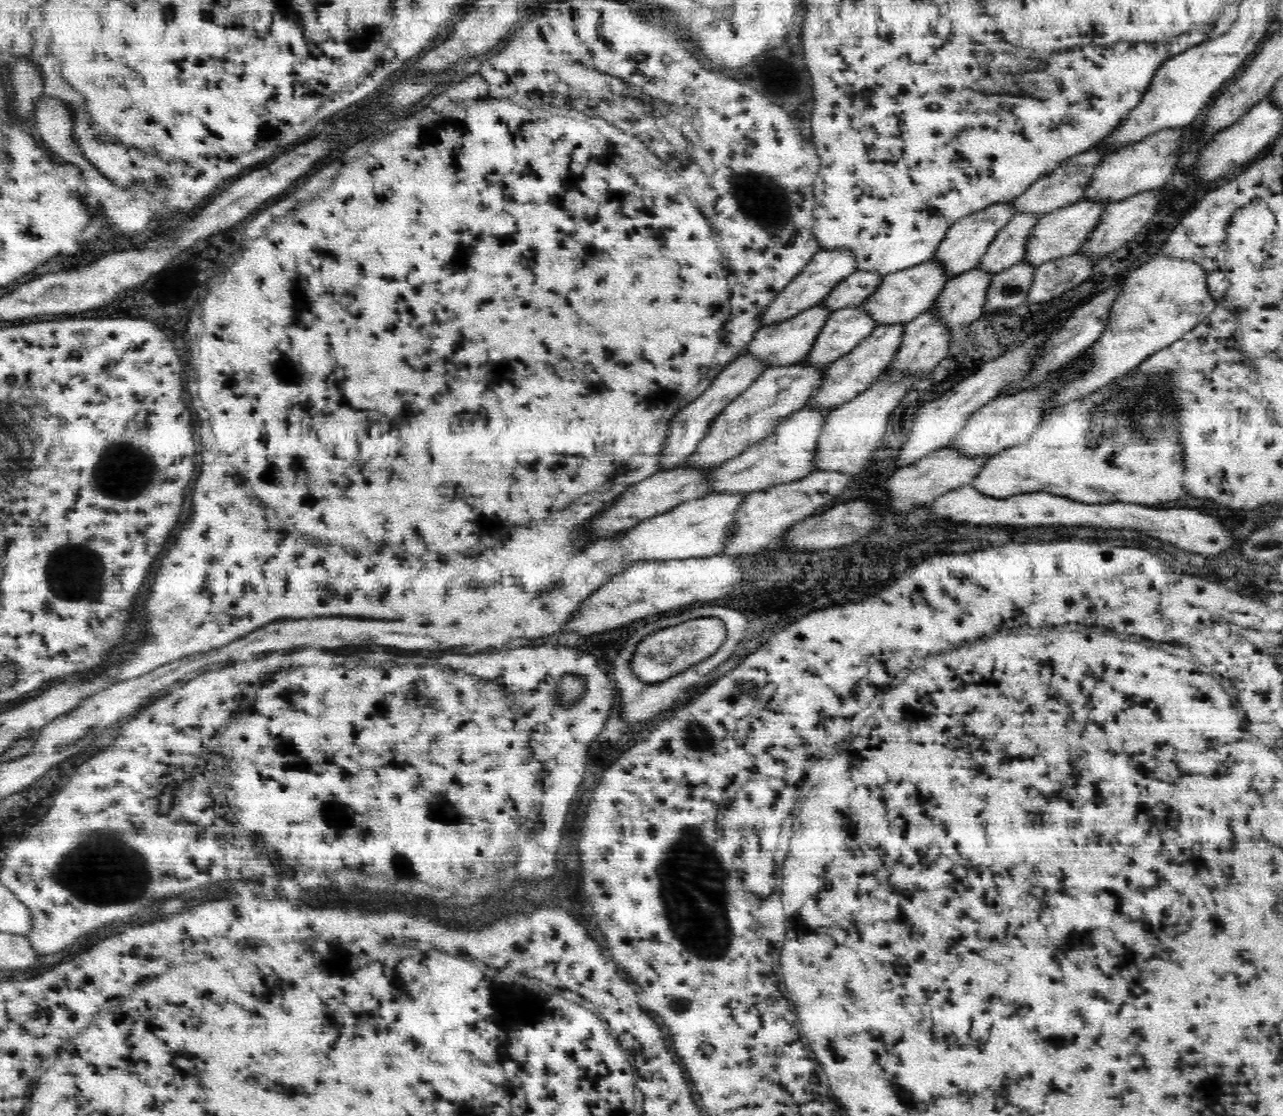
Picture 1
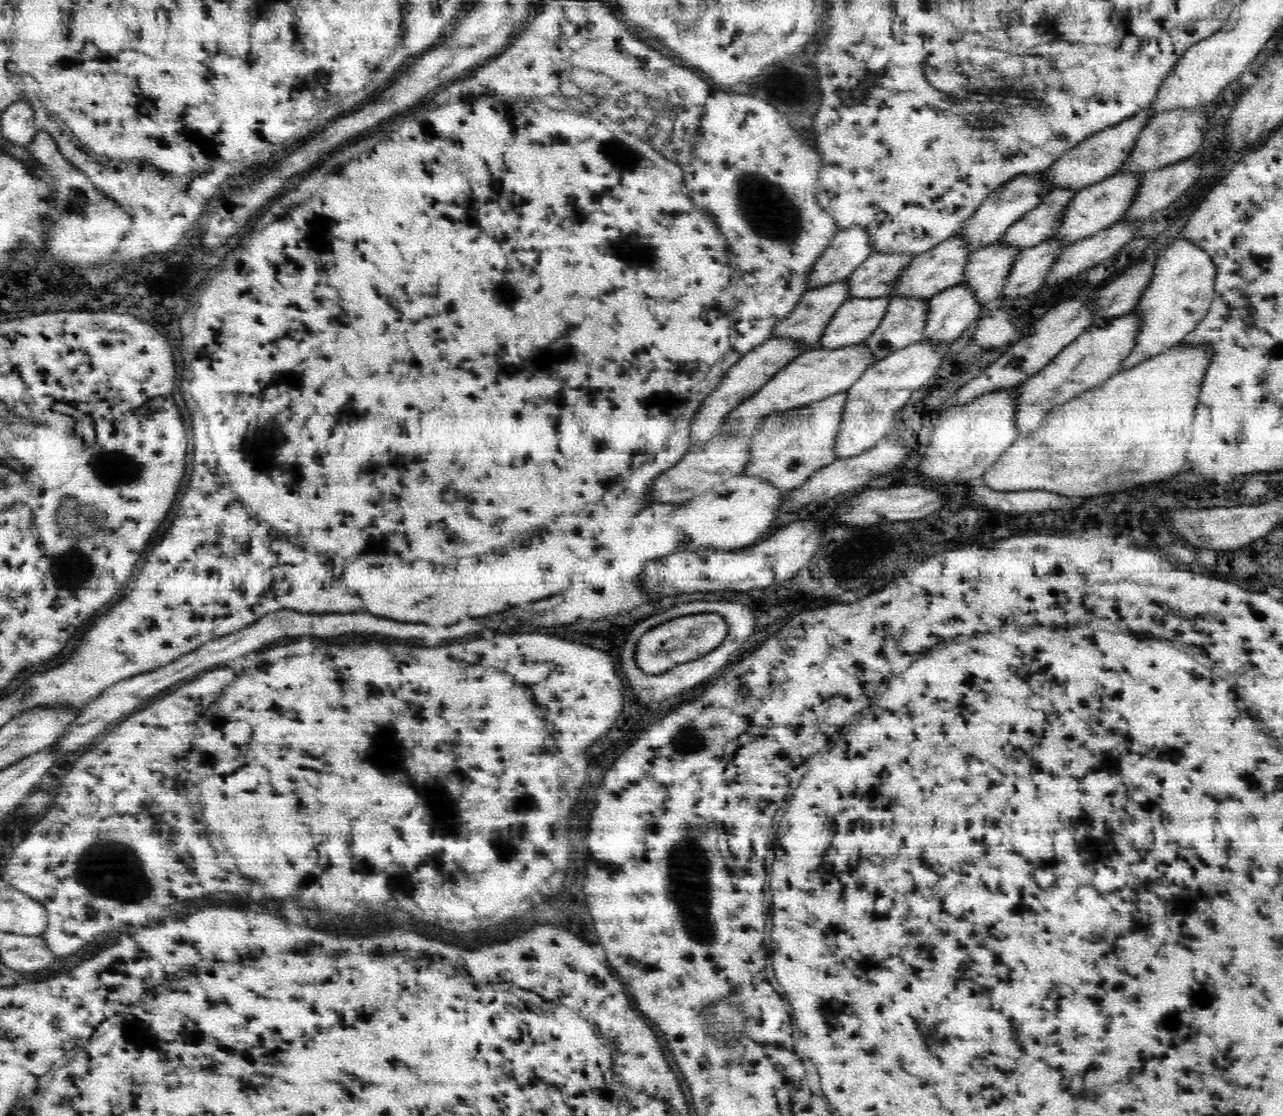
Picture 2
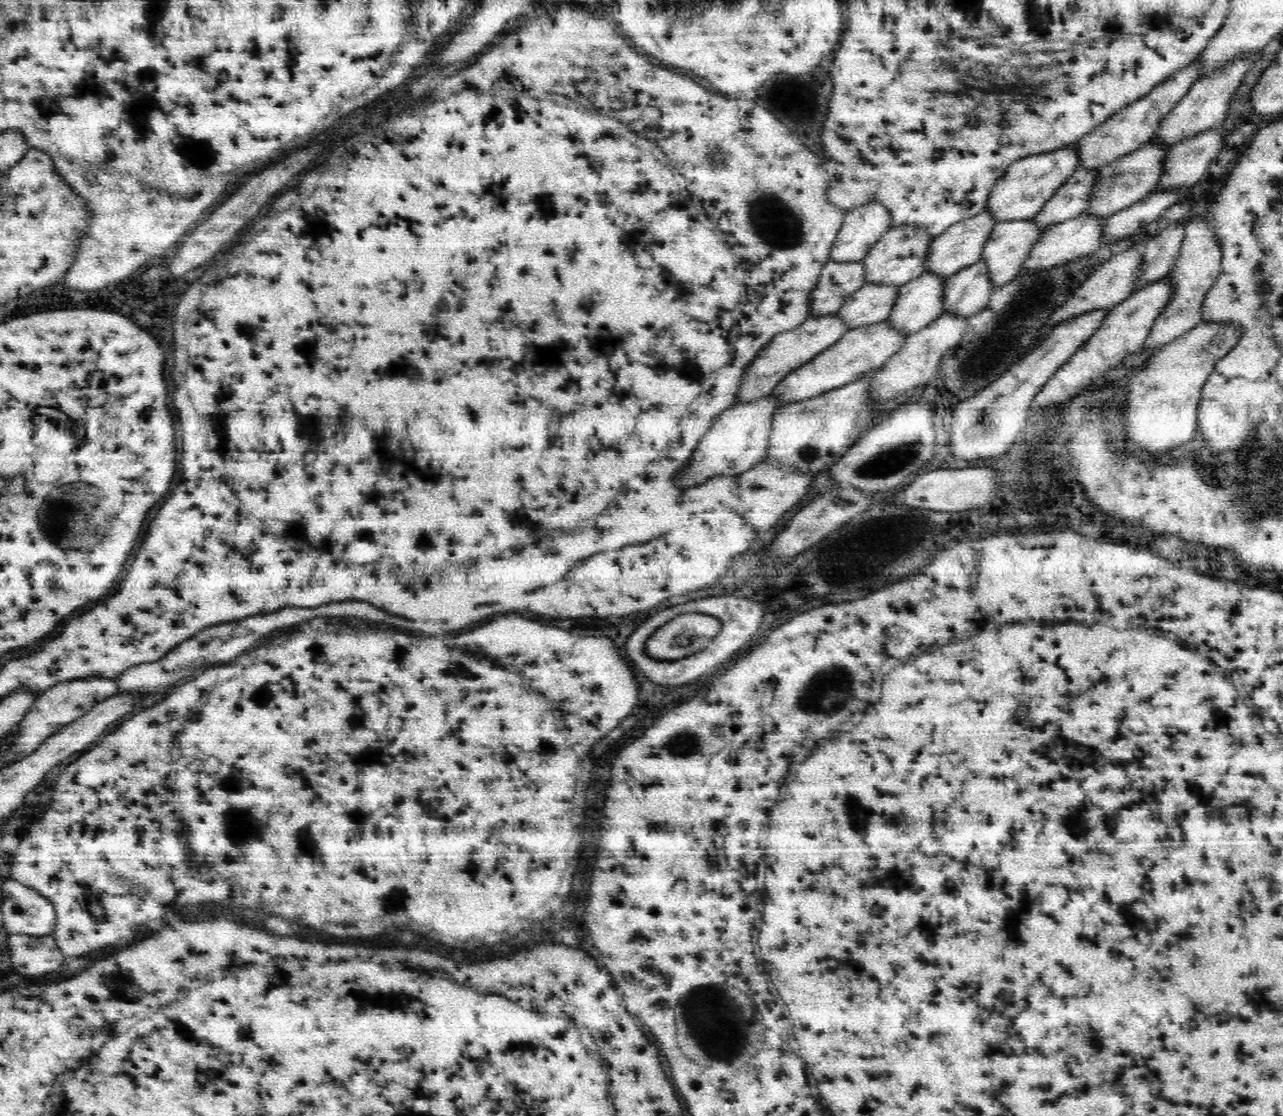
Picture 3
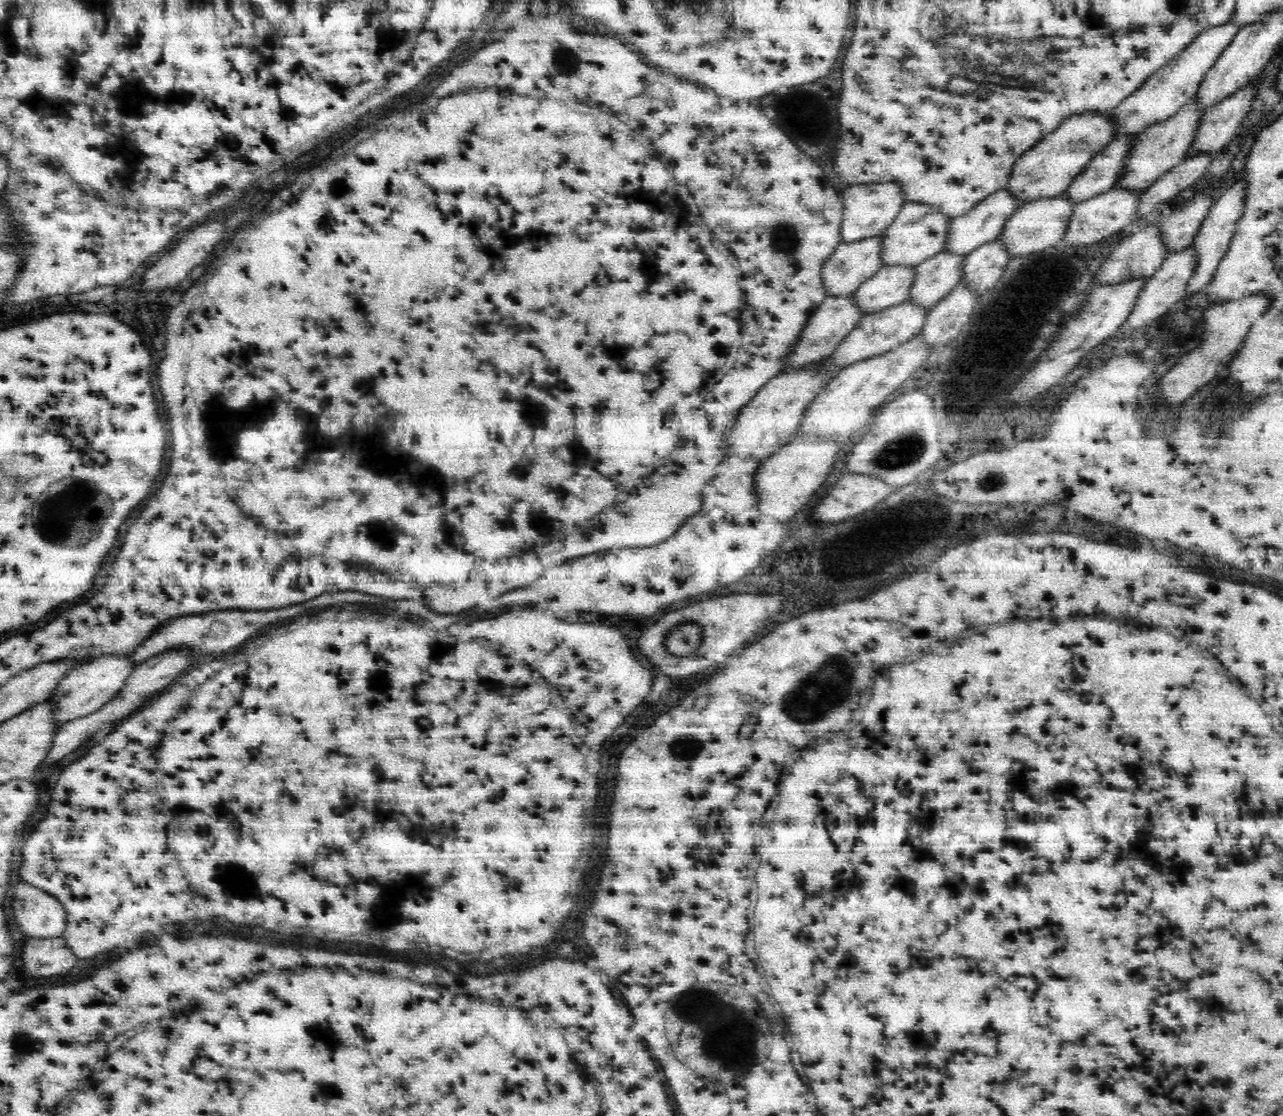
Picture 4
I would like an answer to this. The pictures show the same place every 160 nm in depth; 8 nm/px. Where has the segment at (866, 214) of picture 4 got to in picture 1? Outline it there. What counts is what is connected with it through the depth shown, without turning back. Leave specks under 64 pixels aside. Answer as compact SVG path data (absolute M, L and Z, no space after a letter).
M846 249L818 251L810 264L806 265L805 269L772 300L772 305L762 314L762 326L782 323L795 317L802 310L810 310L821 303L840 282L856 271L856 268L858 261L852 251Z

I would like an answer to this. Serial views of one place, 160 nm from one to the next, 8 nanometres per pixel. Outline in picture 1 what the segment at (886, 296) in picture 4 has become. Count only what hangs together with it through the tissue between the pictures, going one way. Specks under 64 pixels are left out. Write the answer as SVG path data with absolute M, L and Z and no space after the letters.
M858 306L832 311L810 354L801 362L814 367L824 366L856 348L877 327L876 321L864 310Z

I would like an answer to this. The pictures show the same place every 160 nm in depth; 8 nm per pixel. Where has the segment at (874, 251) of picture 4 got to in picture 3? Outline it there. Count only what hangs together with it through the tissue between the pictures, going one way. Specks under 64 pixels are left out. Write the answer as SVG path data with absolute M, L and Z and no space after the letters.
M829 260L810 292L810 317L838 312L845 300L866 283L863 261L840 263Z

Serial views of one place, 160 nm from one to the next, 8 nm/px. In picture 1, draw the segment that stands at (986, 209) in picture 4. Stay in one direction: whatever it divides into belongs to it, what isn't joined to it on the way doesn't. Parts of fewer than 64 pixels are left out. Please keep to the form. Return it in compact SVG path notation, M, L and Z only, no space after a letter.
M930 259L907 269L885 274L876 292L866 300L862 308L876 321L876 326L894 323L906 324L937 304L938 294L946 286L947 281L946 269L940 263L936 263L934 259Z

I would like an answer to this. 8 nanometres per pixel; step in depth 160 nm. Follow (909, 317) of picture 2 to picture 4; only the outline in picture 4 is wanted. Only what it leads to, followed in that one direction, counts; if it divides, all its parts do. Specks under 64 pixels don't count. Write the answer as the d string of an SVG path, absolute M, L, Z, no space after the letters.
M942 250L917 264L908 299L922 305L926 312L932 310L962 280L964 258L964 255Z

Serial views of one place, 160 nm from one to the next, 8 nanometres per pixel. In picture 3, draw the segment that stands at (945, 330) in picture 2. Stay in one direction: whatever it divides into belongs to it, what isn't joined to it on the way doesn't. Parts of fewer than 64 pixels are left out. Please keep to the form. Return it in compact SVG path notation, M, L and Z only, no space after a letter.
M984 259L966 265L944 280L944 313L969 318L990 304L993 289Z

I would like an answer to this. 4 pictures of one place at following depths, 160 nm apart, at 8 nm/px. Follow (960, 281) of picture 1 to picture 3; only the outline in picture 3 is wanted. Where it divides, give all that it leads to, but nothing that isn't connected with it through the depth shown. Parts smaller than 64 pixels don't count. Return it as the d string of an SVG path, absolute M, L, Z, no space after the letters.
M1034 219L1026 220L1007 220L997 222L996 227L992 230L990 238L987 238L984 248L982 248L982 259L988 265L988 273L992 279L992 285L995 287L1004 286L1009 283L1020 272L1022 264L1032 252L1032 246L1042 238L1045 230L1037 226Z

